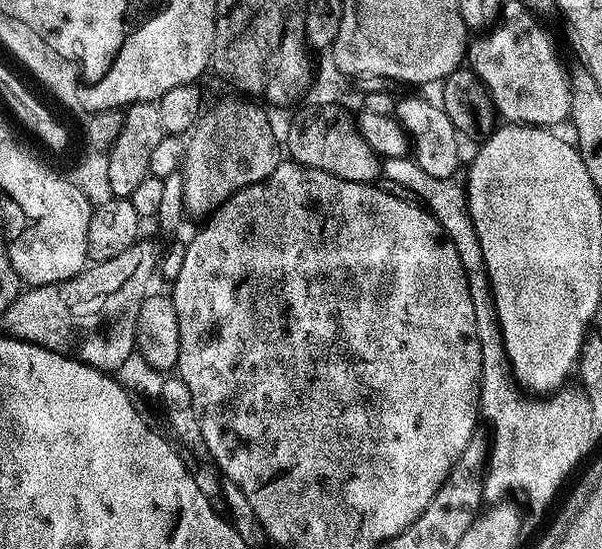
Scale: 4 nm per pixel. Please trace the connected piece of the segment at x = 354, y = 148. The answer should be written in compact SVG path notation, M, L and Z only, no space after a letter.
M338 106L323 107L306 121L298 120L286 132L286 152L291 161L302 168L320 170L348 182L371 183L375 179L380 157L358 135L355 125Z

